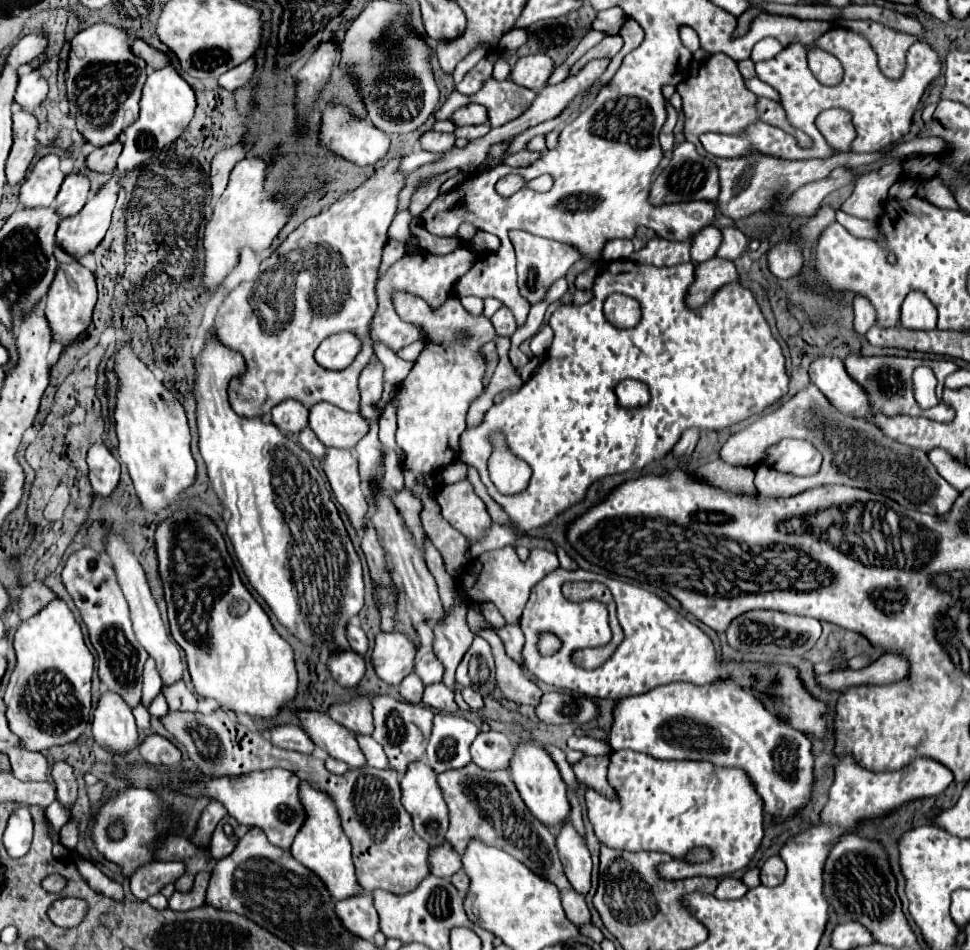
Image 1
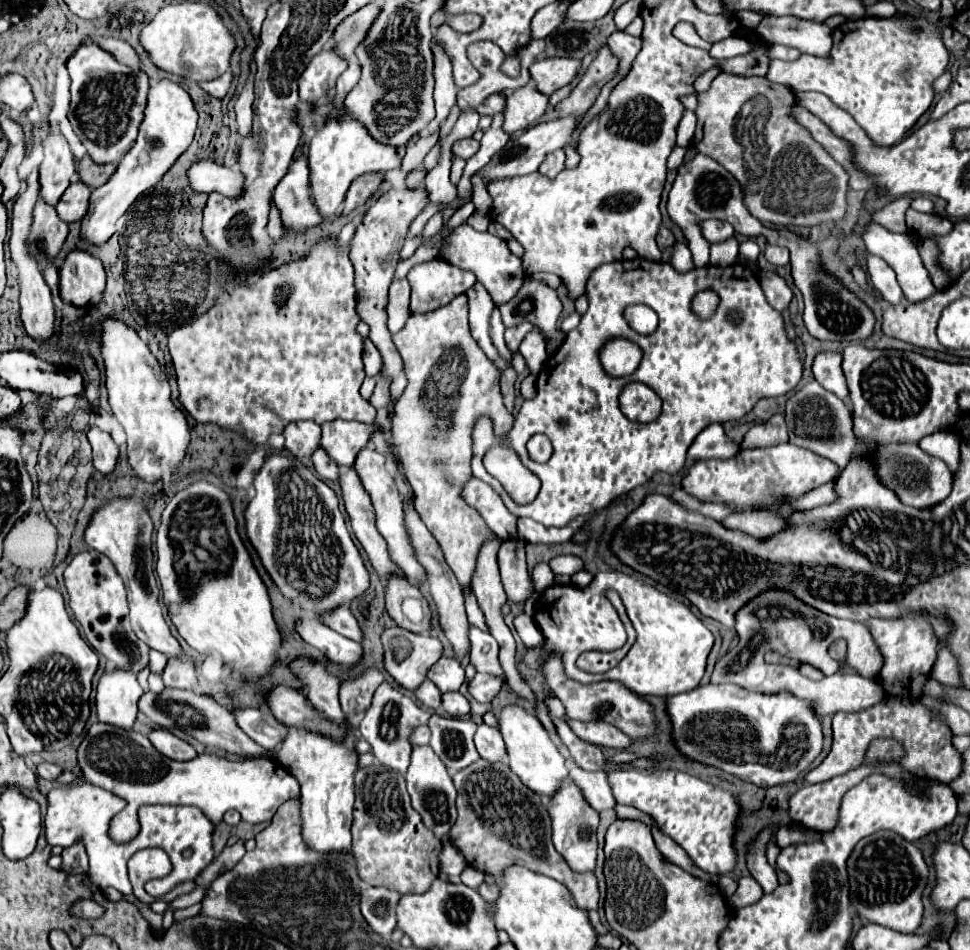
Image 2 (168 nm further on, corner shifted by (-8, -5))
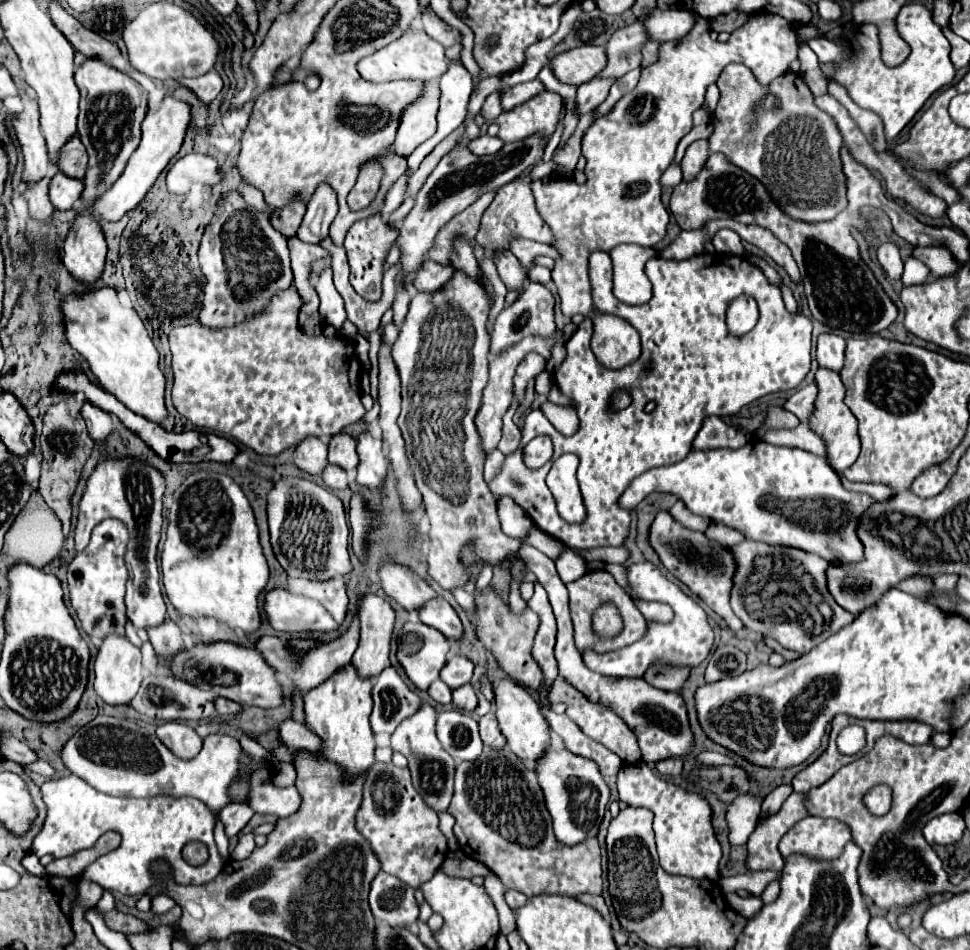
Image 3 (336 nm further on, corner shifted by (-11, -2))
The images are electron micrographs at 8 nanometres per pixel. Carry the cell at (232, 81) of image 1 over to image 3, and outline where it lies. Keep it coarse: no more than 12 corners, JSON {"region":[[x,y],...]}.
{"region":[[217,70],[179,80],[199,100],[213,102],[223,90]]}

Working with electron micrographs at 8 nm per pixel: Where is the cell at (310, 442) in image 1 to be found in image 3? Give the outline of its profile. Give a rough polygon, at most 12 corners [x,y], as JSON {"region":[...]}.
{"region":[[333,464],[325,466],[321,478],[331,490],[347,486],[347,472]]}

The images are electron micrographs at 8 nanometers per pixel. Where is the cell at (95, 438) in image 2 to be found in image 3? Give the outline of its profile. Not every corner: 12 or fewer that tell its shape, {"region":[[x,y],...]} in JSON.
{"region":[[85,404],[81,414],[91,440],[105,442],[113,432],[107,412]]}

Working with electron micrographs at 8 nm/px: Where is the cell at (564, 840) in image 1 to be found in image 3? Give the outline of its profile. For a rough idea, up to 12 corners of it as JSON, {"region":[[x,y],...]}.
{"region":[[549,748],[539,786],[559,842],[597,836],[609,788],[593,760]]}

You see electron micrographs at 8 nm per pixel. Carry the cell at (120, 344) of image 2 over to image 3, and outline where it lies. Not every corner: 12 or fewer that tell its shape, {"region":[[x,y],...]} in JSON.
{"region":[[113,288],[69,296],[67,340],[131,412],[163,424],[165,374]]}

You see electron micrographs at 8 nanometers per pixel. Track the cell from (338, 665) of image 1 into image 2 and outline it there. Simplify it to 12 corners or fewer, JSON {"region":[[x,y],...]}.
{"region":[[300,617],[294,631],[330,661],[352,667],[360,643],[318,619]]}

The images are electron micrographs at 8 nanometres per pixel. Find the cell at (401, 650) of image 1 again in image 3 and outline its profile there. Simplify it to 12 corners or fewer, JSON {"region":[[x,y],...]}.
{"region":[[405,622],[397,660],[419,690],[439,678],[449,640]]}

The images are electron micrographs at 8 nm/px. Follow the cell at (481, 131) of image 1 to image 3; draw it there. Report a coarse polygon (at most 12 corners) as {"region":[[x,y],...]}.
{"region":[[499,92],[491,94],[481,116],[485,120],[497,118],[503,110],[499,104]]}

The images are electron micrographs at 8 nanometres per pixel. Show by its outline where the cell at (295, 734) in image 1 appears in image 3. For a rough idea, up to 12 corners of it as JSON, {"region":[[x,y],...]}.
{"region":[[217,698],[219,716],[237,716],[241,704],[227,698]]}

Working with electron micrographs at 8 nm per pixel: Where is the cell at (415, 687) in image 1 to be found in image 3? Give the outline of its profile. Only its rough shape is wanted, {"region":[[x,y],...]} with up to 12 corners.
{"region":[[435,680],[427,694],[439,704],[451,704],[451,688]]}

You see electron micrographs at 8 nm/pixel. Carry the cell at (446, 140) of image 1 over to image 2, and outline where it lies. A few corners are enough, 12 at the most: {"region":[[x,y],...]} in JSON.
{"region":[[470,139],[456,141],[452,147],[454,155],[470,159],[480,143]]}

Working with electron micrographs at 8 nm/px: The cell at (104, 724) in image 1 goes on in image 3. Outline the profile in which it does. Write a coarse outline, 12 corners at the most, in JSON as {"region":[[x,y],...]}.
{"region":[[121,636],[103,640],[95,692],[125,706],[141,682],[141,650]]}

